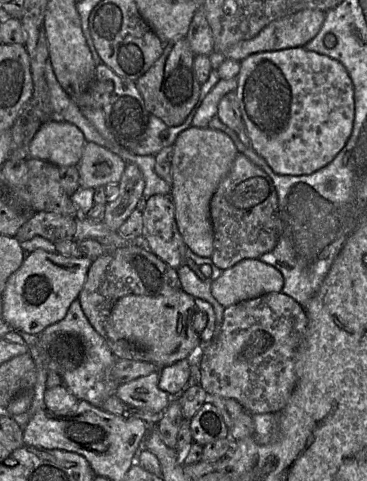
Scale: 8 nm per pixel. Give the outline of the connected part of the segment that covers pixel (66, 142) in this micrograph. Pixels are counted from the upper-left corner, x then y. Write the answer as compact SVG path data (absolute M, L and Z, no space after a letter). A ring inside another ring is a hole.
M67 122L42 123L29 146L29 158L44 160L59 167L77 166L85 146L84 134Z

